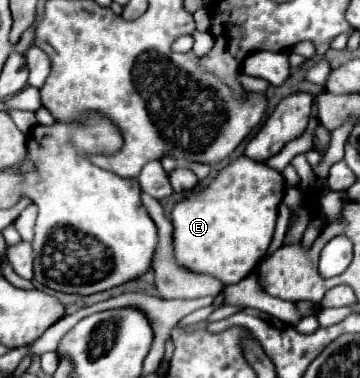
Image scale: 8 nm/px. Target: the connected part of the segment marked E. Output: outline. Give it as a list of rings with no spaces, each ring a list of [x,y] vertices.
[[[243,155],[231,161],[209,187],[191,193],[173,207],[177,261],[191,271],[215,275],[223,285],[239,283],[253,271],[271,243],[283,193],[285,183],[279,171]]]

